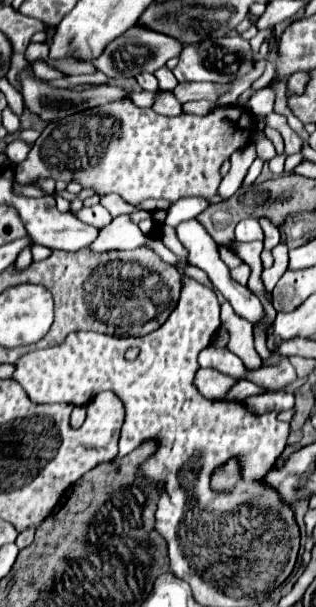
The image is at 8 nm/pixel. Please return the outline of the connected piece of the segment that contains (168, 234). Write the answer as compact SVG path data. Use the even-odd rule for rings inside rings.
M161 225L159 237L161 237L161 241L165 243L165 247L169 247L173 253L177 253L177 255L181 257L181 265L185 267L185 265L187 265L187 263L185 263L185 249L181 247L181 243L177 243L177 239L175 239L175 229L169 227L169 225Z

